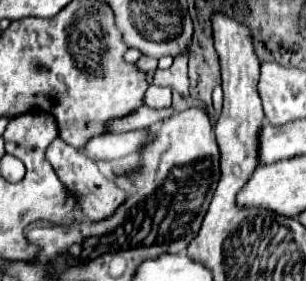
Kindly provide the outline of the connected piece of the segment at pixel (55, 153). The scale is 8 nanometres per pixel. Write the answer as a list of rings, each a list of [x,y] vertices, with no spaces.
[[[57,137],[49,147],[47,147],[47,159],[53,165],[57,177],[69,187],[73,189],[73,193],[77,195],[77,205],[81,207],[81,215],[87,221],[98,222],[107,219],[109,215],[113,215],[113,211],[117,211],[117,207],[125,201],[125,191],[121,187],[115,185],[115,176],[112,173],[113,164],[111,162],[96,163],[93,159],[85,157],[83,153],[79,153],[75,147],[67,145],[61,137]]]

